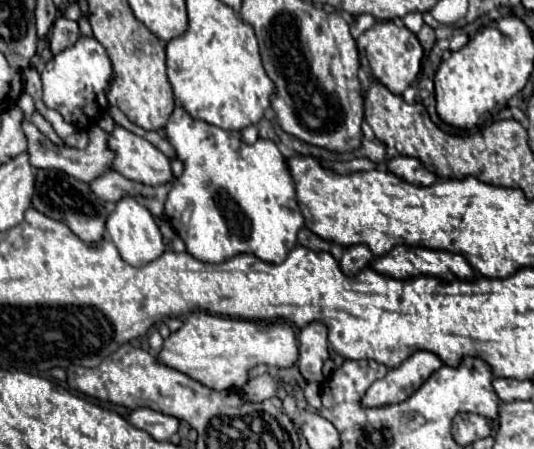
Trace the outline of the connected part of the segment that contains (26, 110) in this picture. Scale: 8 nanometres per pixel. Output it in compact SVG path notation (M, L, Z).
M21 93L21 95L19 95L19 99L17 99L17 105L19 105L19 109L23 111L25 119L29 119L29 117L35 113L33 99L31 99L31 95L27 95L27 93Z

